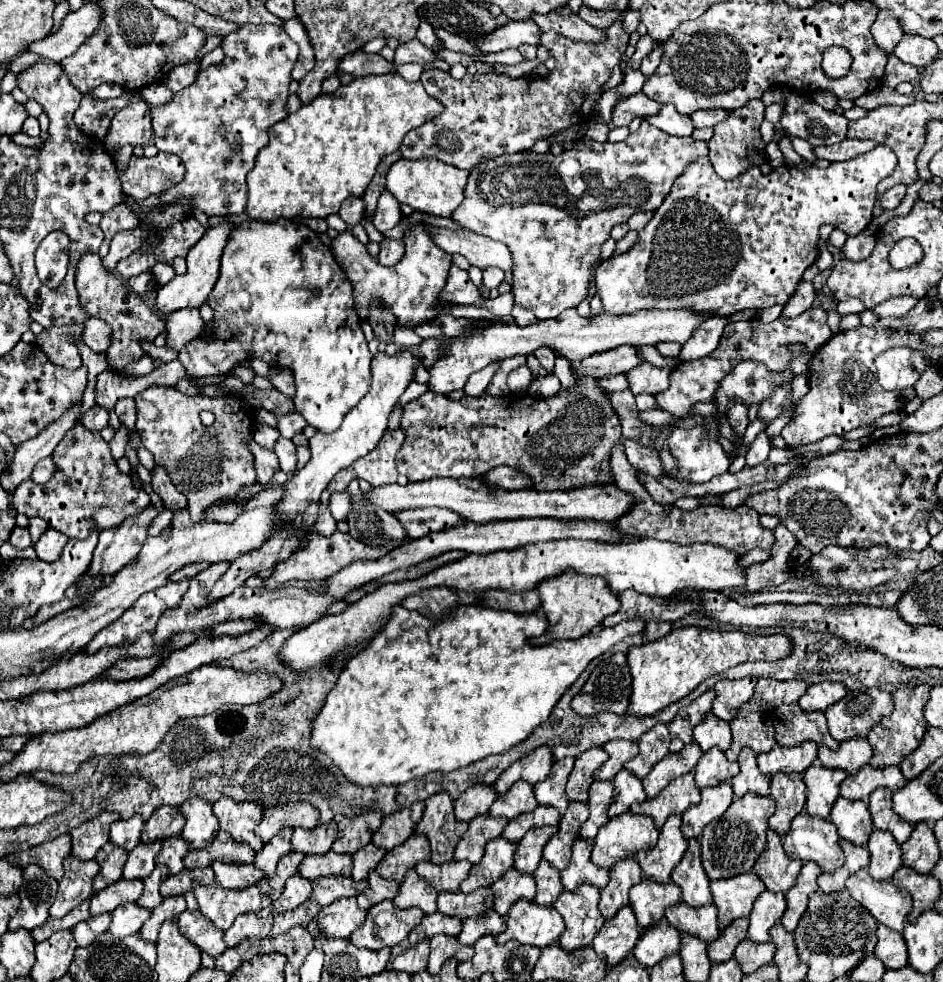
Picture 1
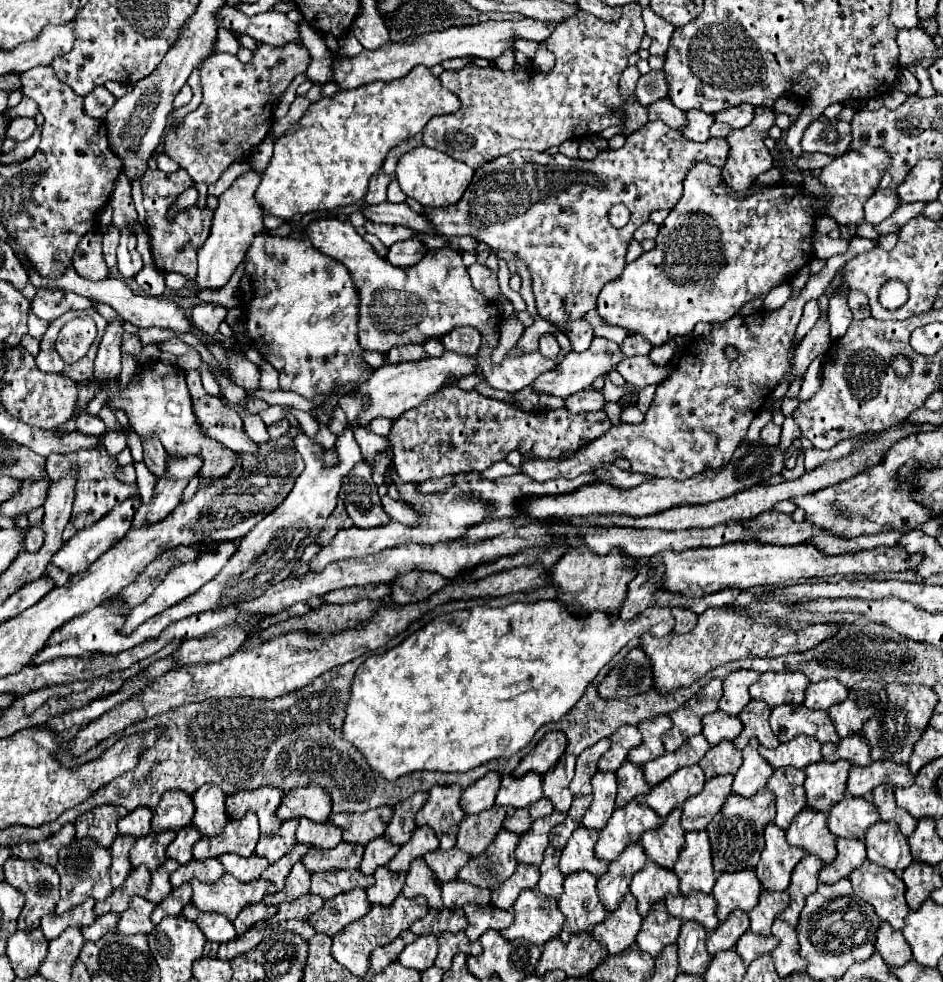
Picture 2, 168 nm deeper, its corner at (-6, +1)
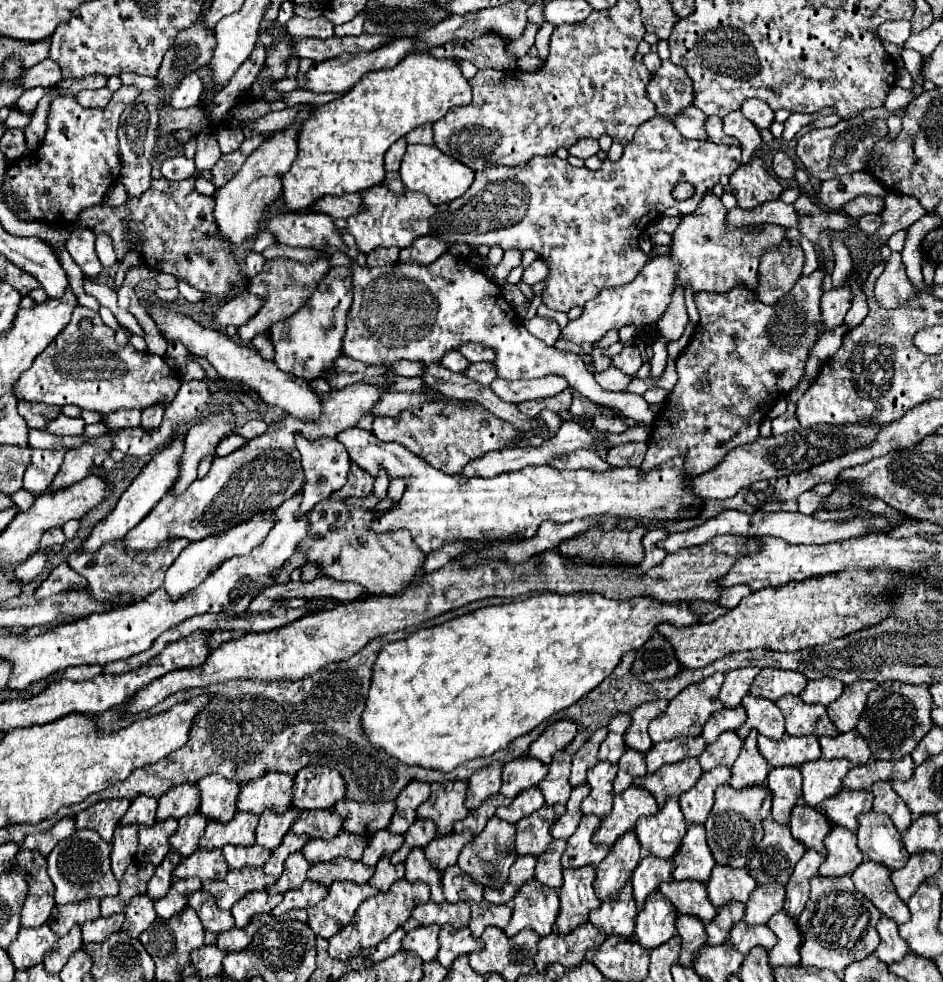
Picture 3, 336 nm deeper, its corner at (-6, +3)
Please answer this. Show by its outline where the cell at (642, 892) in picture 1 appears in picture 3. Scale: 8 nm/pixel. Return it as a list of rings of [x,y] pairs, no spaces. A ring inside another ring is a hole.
[[[651,854],[645,856],[631,876],[633,896],[635,896],[637,906],[641,908],[645,904],[645,898],[651,892],[655,892],[661,882],[669,882],[671,874],[673,874],[671,858],[657,858]]]

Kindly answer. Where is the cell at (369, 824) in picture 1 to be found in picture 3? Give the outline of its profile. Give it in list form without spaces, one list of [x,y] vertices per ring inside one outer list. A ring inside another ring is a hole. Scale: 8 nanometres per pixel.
[[[341,800],[333,808],[345,820],[343,830],[349,834],[361,834],[371,838],[377,830],[385,828],[391,822],[395,812],[395,802],[355,802],[355,800]]]

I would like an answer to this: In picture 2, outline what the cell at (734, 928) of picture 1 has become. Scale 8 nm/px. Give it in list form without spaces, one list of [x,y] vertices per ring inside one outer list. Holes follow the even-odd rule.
[[[735,910],[723,924],[717,926],[715,932],[709,934],[707,938],[707,952],[715,956],[717,952],[723,950],[733,950],[741,934],[749,928],[749,916],[745,912]]]

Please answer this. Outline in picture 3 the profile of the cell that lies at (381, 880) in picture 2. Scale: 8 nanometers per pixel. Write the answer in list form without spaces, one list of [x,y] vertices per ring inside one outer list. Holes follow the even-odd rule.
[[[383,856],[375,866],[375,876],[371,878],[371,886],[375,886],[381,892],[387,892],[389,886],[405,876],[405,864],[393,866],[389,862],[389,856]]]

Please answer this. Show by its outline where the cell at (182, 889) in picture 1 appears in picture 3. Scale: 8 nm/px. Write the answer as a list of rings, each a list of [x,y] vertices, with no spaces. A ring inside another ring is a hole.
[[[195,850],[191,856],[183,858],[175,868],[175,878],[199,876],[201,880],[223,880],[229,868],[223,858],[223,850]]]

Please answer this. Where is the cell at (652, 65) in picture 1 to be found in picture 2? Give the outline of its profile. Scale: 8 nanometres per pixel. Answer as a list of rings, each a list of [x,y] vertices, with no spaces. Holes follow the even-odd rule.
[[[651,8],[643,10],[643,22],[645,22],[645,32],[653,38],[653,44],[649,48],[651,56],[665,56],[671,34],[675,28],[671,28],[669,22],[661,20],[659,16],[655,16],[655,12]]]

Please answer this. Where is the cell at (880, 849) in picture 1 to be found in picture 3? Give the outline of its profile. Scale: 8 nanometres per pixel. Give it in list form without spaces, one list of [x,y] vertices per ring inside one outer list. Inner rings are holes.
[[[879,812],[859,814],[857,846],[865,858],[883,864],[889,870],[903,868],[909,858],[891,818]]]

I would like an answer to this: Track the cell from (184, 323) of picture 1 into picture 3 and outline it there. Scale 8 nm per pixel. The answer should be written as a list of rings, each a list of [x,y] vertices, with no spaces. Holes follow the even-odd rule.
[[[243,292],[235,298],[231,298],[229,302],[225,302],[225,306],[221,306],[215,312],[215,324],[219,326],[243,326],[243,322],[249,322],[249,318],[253,318],[259,312],[259,306],[263,306],[263,300],[255,294]]]

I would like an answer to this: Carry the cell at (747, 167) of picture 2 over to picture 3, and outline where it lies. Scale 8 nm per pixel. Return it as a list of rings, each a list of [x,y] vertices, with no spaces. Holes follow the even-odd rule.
[[[761,156],[731,174],[729,186],[731,194],[737,198],[737,206],[743,210],[753,210],[765,202],[779,200],[783,192],[779,180],[765,170]]]

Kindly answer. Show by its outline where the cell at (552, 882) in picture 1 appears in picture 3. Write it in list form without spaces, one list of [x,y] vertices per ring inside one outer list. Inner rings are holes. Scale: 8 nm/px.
[[[553,840],[547,848],[537,858],[537,868],[535,868],[535,878],[555,890],[563,886],[563,868],[561,868],[561,854],[565,852],[565,840]]]

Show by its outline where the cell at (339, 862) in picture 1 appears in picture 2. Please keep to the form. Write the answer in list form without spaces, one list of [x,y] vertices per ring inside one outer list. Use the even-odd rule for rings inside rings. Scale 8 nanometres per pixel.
[[[341,842],[331,850],[315,850],[315,848],[309,850],[301,862],[311,874],[327,872],[327,870],[345,870],[345,868],[357,870],[363,858],[363,850],[365,850],[363,846]]]

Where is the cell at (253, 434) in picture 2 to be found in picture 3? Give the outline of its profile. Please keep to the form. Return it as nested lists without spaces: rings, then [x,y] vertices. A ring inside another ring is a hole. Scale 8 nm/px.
[[[231,434],[231,436],[223,438],[223,442],[219,442],[219,446],[215,448],[215,454],[213,454],[213,456],[225,456],[225,454],[231,454],[235,448],[239,448],[239,446],[243,446],[243,444],[247,444],[245,438],[237,436],[237,434]]]

